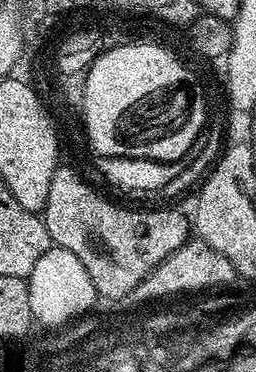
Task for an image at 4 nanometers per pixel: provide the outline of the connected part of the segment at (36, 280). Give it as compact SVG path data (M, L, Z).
M57 246L48 249L40 262L32 266L28 283L28 298L32 302L34 319L39 325L47 324L46 328L50 330L61 329L79 317L85 317L91 311L89 308L93 306L94 300L99 299L92 278L88 278L88 270L84 270L84 262L80 262L80 258L72 254L72 250Z

